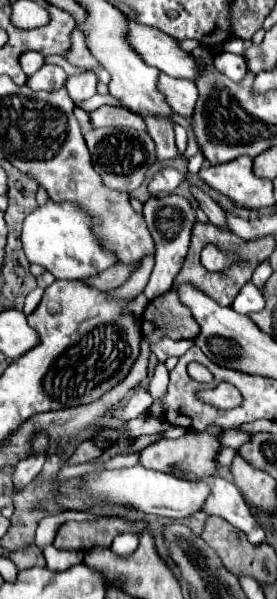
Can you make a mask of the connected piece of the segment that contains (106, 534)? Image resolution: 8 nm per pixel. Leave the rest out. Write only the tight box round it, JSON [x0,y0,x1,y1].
[53,517,145,551]

